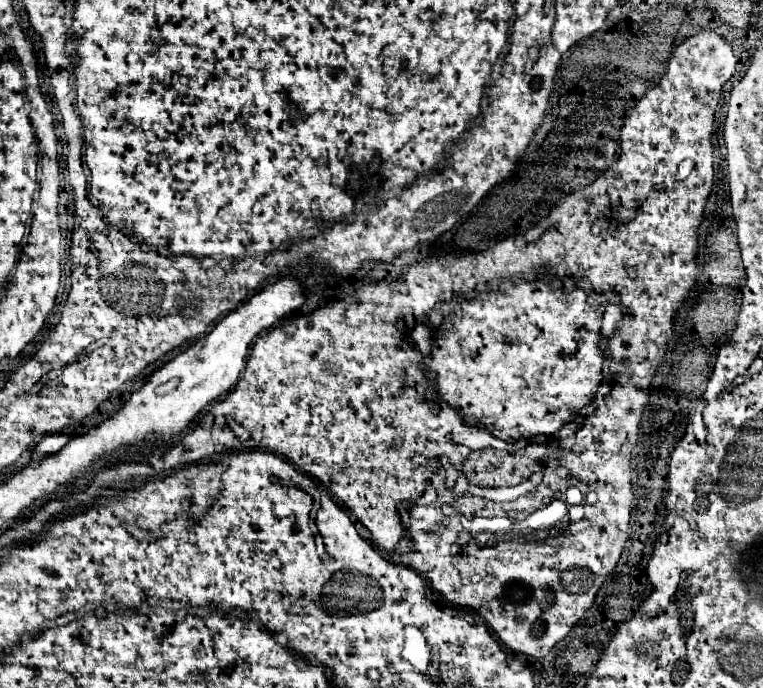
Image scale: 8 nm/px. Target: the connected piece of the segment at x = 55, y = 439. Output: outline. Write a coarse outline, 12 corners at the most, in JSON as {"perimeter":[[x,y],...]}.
{"perimeter":[[68,435],[44,437],[34,447],[32,459],[56,453]]}

